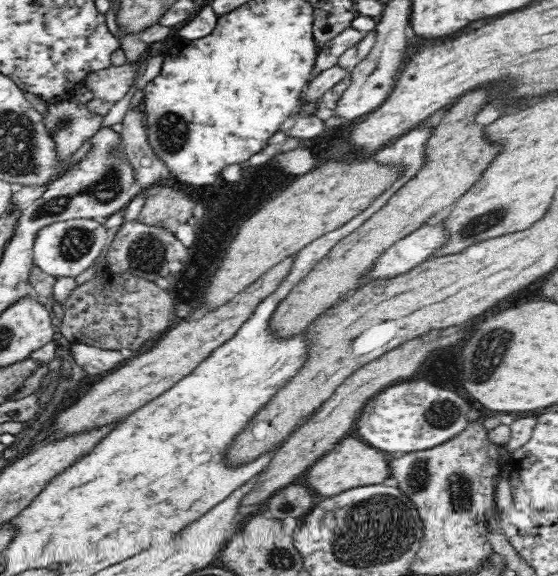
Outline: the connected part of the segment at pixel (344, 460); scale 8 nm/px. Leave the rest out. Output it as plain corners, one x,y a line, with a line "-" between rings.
345,438
337,444
335,450
325,454
317,464
313,464
309,468
307,484
311,488
315,488
319,494
335,496
339,492
345,492
345,490
351,490
357,486
369,486
369,484
385,482
389,476
391,476
391,470
389,470
389,460
387,460
385,452
379,452
361,440

